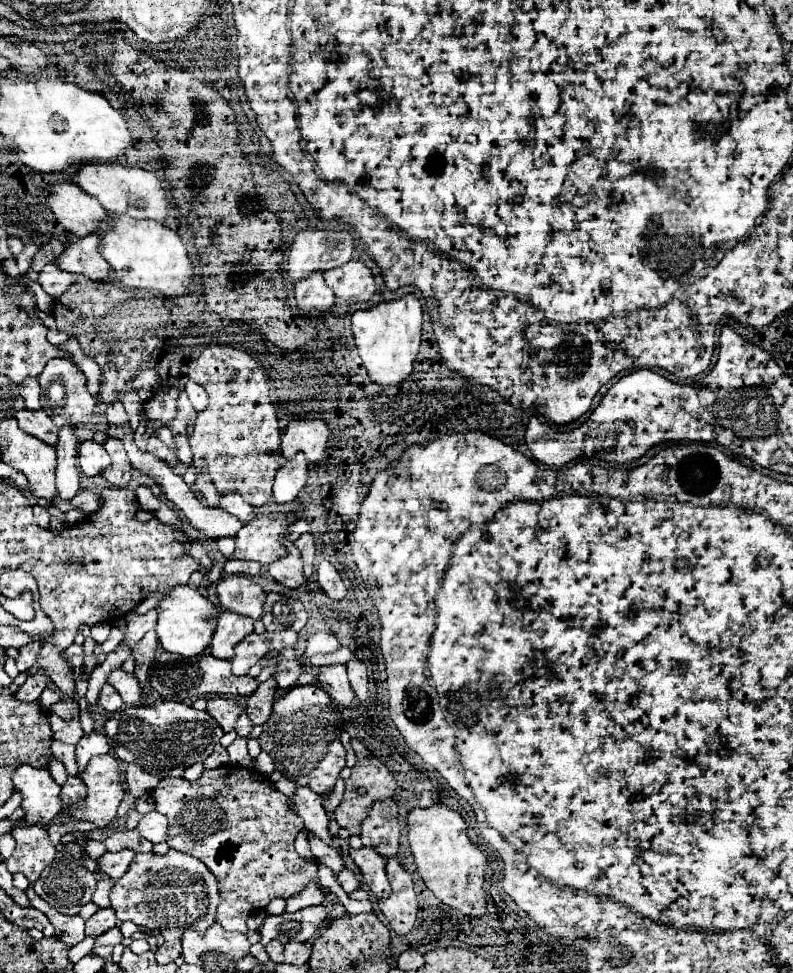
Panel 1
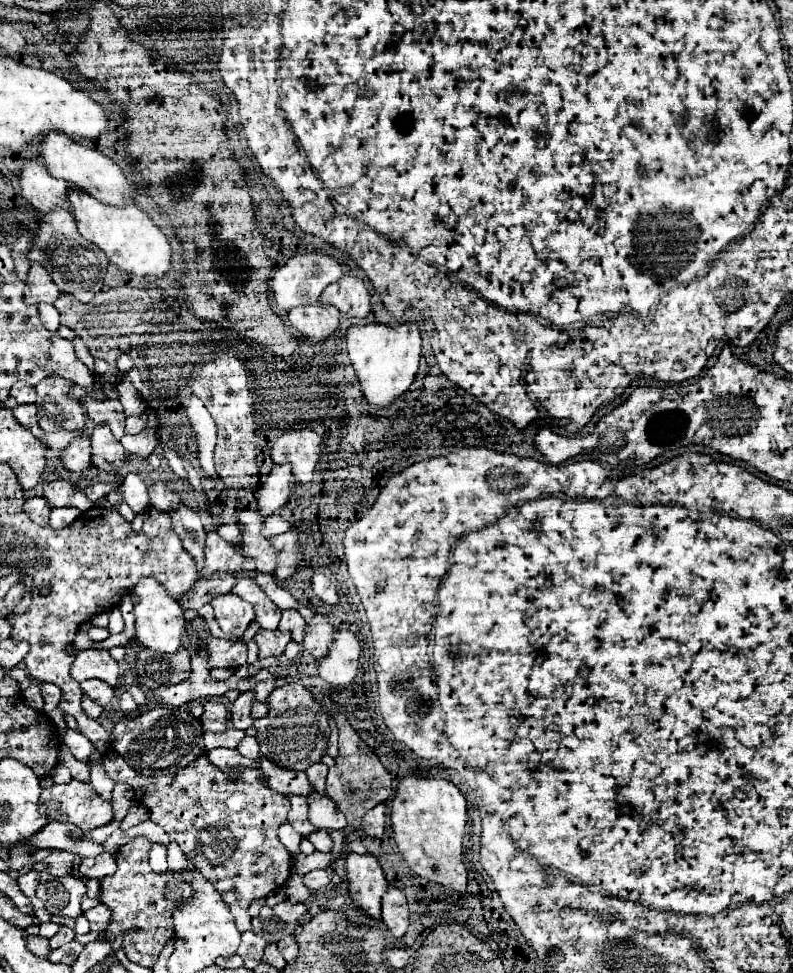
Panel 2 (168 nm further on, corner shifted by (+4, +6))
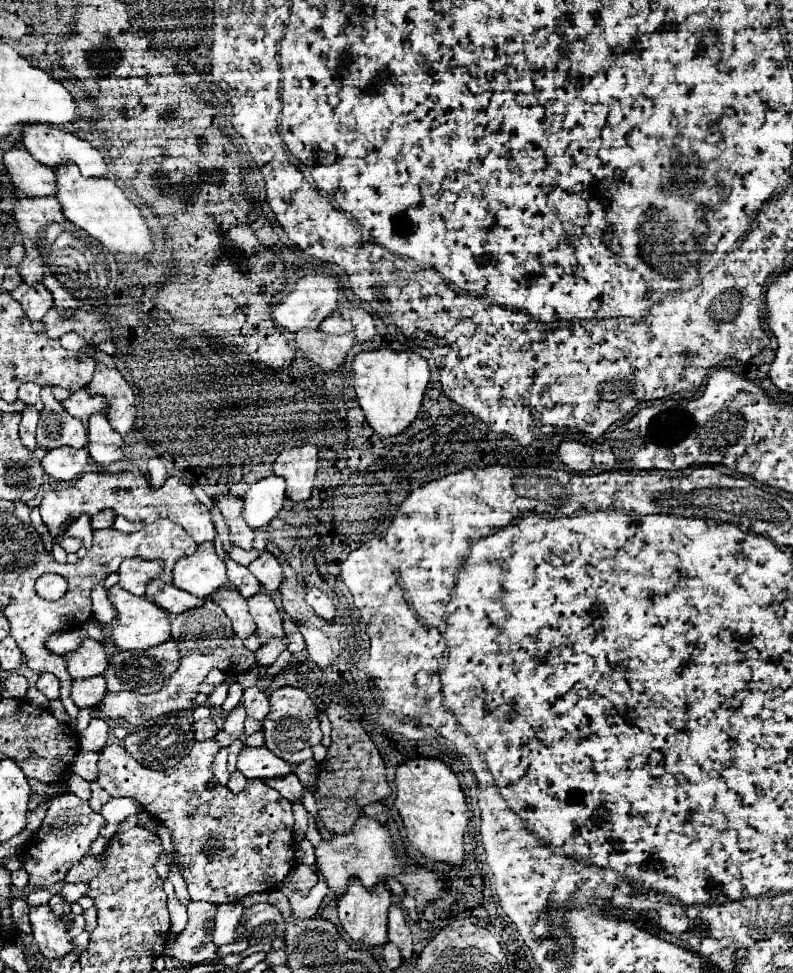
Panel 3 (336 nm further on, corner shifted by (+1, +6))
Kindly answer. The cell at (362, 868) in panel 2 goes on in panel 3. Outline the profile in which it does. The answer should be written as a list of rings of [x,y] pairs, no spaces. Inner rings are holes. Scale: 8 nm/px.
[[[355,878],[355,880],[351,880],[347,892],[339,898],[337,906],[339,906],[341,926],[355,944],[383,946],[387,942],[387,910],[391,906],[391,894],[385,890],[385,884],[379,884],[373,892],[369,892]]]

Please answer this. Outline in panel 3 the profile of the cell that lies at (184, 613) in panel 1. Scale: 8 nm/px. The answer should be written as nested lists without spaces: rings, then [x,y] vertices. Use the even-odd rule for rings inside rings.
[[[119,584],[111,586],[107,590],[107,596],[113,604],[113,608],[117,610],[117,618],[115,624],[111,624],[111,638],[113,644],[121,650],[145,650],[149,646],[157,646],[161,642],[167,642],[171,638],[171,624],[169,624],[169,614],[165,610],[161,610],[159,606],[155,606],[151,600],[147,600],[145,596],[135,596],[129,594],[127,590],[123,590]]]

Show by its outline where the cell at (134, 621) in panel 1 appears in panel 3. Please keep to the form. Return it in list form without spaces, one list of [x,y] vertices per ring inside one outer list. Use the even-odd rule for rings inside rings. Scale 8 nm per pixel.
[[[85,638],[77,650],[65,654],[65,662],[71,678],[89,678],[105,672],[107,656],[97,640]]]

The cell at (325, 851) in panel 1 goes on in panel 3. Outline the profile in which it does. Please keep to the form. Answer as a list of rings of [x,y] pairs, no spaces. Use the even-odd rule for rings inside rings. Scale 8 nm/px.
[[[287,774],[283,778],[261,778],[267,786],[275,788],[277,792],[281,792],[283,798],[287,800],[301,800],[301,794],[303,794],[303,786],[301,782],[297,780],[295,774]]]

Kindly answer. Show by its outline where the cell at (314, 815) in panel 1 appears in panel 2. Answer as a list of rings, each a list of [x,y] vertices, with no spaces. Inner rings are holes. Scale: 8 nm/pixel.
[[[260,758],[262,766],[260,772],[268,778],[268,784],[274,792],[278,794],[296,794],[296,796],[304,796],[310,798],[314,792],[314,786],[310,784],[306,772],[294,772],[294,770],[286,770],[286,768],[278,768],[274,766],[270,760]]]

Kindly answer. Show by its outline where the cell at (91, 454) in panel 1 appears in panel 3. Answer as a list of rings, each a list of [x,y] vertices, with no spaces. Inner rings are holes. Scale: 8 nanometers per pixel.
[[[55,448],[45,454],[41,460],[41,466],[47,476],[53,480],[73,480],[87,468],[89,452],[85,448],[73,450],[73,448]]]

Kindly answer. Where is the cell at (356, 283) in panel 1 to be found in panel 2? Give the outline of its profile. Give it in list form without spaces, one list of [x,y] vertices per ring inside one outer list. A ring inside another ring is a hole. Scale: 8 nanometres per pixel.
[[[344,274],[338,282],[328,284],[326,292],[322,292],[322,298],[326,304],[336,306],[348,316],[364,318],[370,312],[370,294],[366,284],[354,274]]]

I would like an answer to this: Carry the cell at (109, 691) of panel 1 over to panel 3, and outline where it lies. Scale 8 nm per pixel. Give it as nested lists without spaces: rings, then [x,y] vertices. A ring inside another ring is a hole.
[[[91,676],[91,678],[77,678],[71,684],[71,698],[77,708],[93,708],[101,698],[107,694],[105,678]]]

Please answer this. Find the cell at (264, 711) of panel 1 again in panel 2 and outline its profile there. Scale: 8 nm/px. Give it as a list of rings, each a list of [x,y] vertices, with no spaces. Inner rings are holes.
[[[248,690],[248,692],[242,692],[238,696],[238,700],[232,704],[232,722],[234,722],[234,728],[240,728],[240,730],[246,730],[252,726],[254,718],[250,716],[250,708],[252,708],[252,702],[254,702],[254,692]]]

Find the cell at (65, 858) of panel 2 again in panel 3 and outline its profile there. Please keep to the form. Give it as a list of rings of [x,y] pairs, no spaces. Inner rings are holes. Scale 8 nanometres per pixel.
[[[63,794],[61,798],[53,798],[41,828],[33,834],[33,840],[29,840],[29,848],[23,848],[23,852],[19,852],[23,870],[29,874],[29,888],[39,890],[61,882],[69,866],[75,866],[87,854],[103,824],[103,816],[95,814],[87,800],[81,800],[75,794]]]

